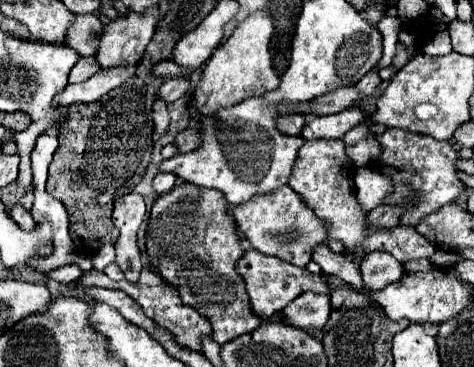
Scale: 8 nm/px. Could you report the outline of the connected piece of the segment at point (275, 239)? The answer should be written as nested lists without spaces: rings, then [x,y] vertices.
[[[284,185],[268,195],[252,197],[248,203],[242,203],[234,209],[234,221],[244,231],[244,237],[254,249],[264,255],[274,255],[286,263],[306,267],[312,259],[312,253],[318,245],[328,243],[328,223],[314,215],[314,211],[302,201],[302,197],[290,187]]]

